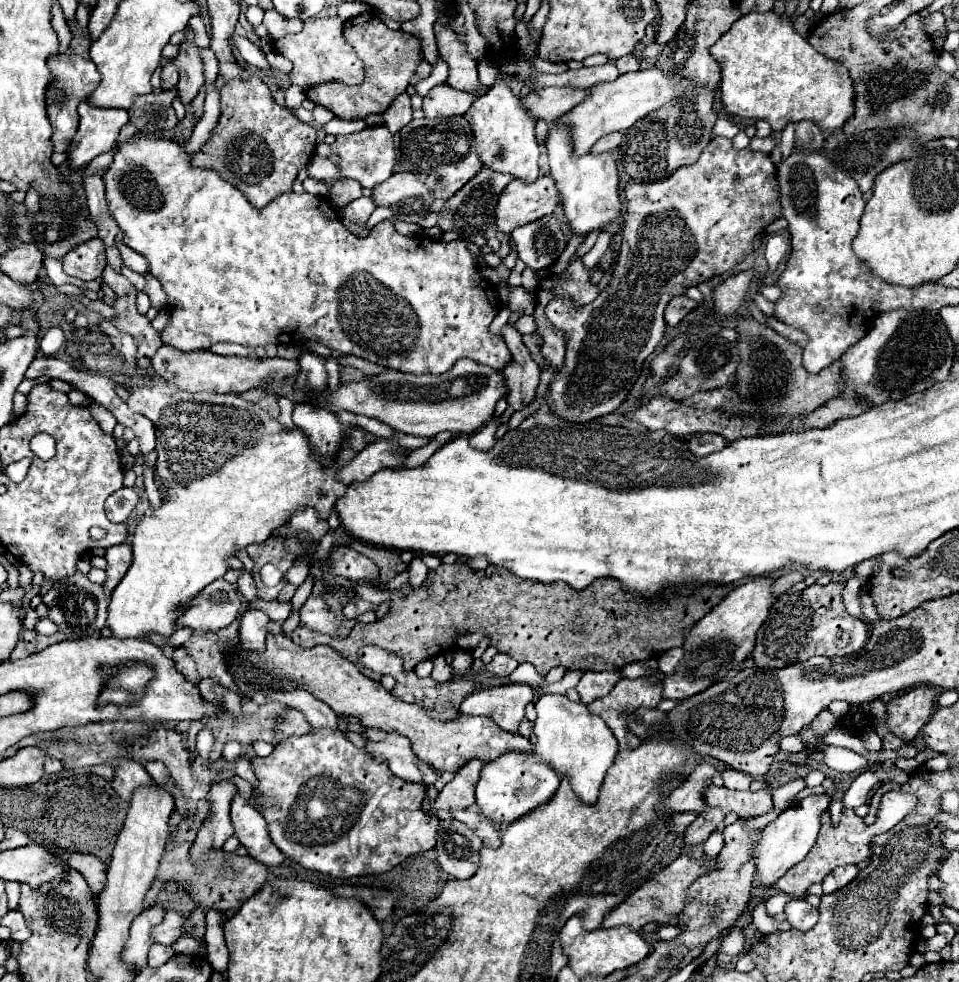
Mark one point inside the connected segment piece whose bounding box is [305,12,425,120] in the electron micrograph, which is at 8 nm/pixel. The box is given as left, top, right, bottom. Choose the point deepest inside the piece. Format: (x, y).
(391, 57)

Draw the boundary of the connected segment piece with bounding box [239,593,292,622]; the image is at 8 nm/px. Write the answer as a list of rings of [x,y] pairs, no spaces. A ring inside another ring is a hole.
[[[239,593],[239,598],[243,603],[247,605],[249,609],[258,609],[266,612],[270,620],[284,622],[292,612],[292,604],[290,602],[279,602],[278,600],[264,601],[257,600],[255,602],[248,602],[241,593]]]

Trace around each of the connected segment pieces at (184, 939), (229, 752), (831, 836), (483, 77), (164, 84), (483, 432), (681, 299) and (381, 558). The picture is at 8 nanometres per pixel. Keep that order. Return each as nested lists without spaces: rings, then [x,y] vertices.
[[[181,936],[173,948],[177,950],[177,954],[185,952],[185,954],[205,954],[205,942],[193,938],[193,936]]]
[[[227,742],[223,748],[223,758],[229,760],[231,764],[241,758],[241,744],[239,742]]]
[[[843,808],[839,826],[833,826],[831,818],[829,818],[829,812],[825,812],[823,820],[821,820],[821,830],[819,830],[819,838],[817,838],[815,846],[805,856],[805,860],[801,860],[799,864],[795,864],[791,870],[787,870],[787,874],[783,878],[779,878],[775,882],[775,888],[779,888],[781,892],[787,892],[789,896],[801,896],[803,892],[807,892],[807,888],[813,882],[823,882],[823,878],[833,868],[843,866],[843,864],[857,864],[861,860],[867,860],[871,856],[869,844],[871,844],[873,836],[875,834],[873,834],[871,826],[865,826],[863,820],[851,808]]]
[[[481,60],[481,62],[479,62],[479,84],[481,84],[481,86],[485,86],[485,88],[491,86],[491,84],[495,82],[497,74],[499,74],[499,70],[497,70],[495,64],[491,64],[491,62],[487,62],[487,60]]]
[[[171,60],[169,64],[163,66],[163,72],[161,72],[161,88],[171,88],[177,84],[177,78],[179,78],[179,72],[175,70],[175,62]]]
[[[487,422],[481,430],[469,436],[469,442],[477,450],[489,450],[495,444],[495,432],[497,432],[497,426],[493,422]]]
[[[685,294],[681,296],[675,296],[667,308],[665,308],[665,322],[667,326],[677,326],[697,304],[693,300],[689,300]]]
[[[353,542],[351,548],[369,556],[379,566],[381,582],[387,582],[395,574],[403,572],[403,562],[399,560],[397,552],[391,552],[391,550],[385,550],[385,548],[373,548],[373,546],[367,546],[365,542]]]

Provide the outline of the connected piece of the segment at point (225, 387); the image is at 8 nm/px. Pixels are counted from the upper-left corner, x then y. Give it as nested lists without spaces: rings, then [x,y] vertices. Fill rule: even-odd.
[[[163,344],[155,356],[151,358],[151,364],[155,368],[155,372],[165,378],[167,382],[177,384],[181,390],[187,392],[217,392],[217,394],[225,394],[225,392],[235,392],[241,394],[249,388],[255,386],[263,386],[265,380],[269,378],[271,384],[271,392],[279,394],[279,396],[287,396],[293,402],[303,402],[307,400],[307,392],[297,392],[295,388],[285,384],[285,378],[291,374],[299,372],[299,362],[297,360],[285,360],[285,358],[265,358],[265,360],[257,360],[257,358],[241,358],[241,356],[217,356],[209,350],[195,350],[195,352],[183,352],[183,350],[175,350],[173,346]]]

